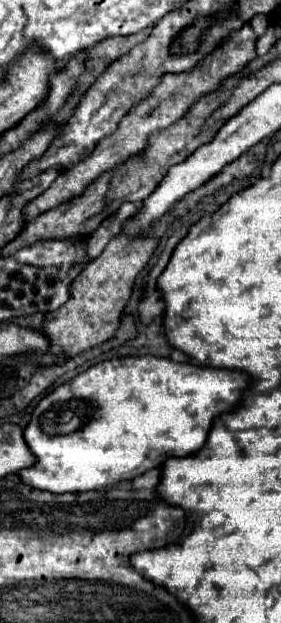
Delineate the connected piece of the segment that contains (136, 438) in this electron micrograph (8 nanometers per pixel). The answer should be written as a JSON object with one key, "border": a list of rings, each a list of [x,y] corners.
{"border":[[[152,355],[114,357],[102,361],[48,393],[34,407],[24,429],[24,439],[38,461],[16,475],[24,485],[54,495],[106,489],[120,481],[130,481],[148,469],[160,467],[168,457],[186,457],[196,453],[206,441],[212,419],[238,405],[246,383],[248,377],[240,371],[174,363]]]}

